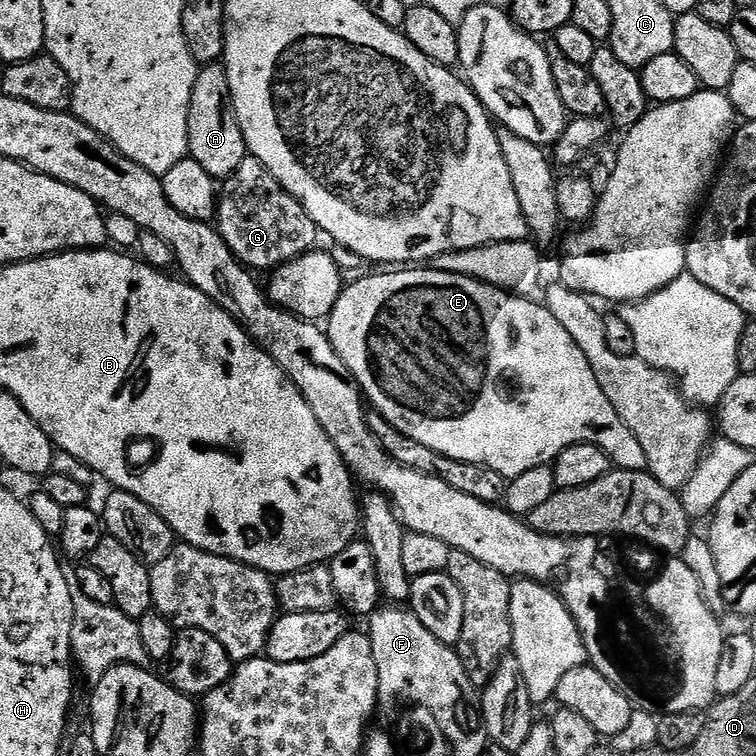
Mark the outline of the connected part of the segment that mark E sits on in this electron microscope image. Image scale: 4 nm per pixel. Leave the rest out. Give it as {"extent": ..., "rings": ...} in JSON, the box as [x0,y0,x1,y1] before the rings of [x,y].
{"extent":[326,266,647,478],"rings":[[[408,266],[403,270],[377,272],[380,272],[377,276],[364,276],[341,291],[332,315],[327,317],[326,331],[334,350],[348,367],[353,380],[360,385],[360,391],[366,397],[367,403],[379,412],[382,418],[386,418],[386,422],[390,422],[394,430],[406,434],[406,438],[414,438],[414,442],[422,442],[422,446],[446,458],[485,464],[505,478],[526,474],[526,470],[534,470],[534,466],[551,465],[556,456],[566,450],[566,446],[575,444],[597,444],[611,458],[617,469],[625,468],[635,472],[647,469],[646,454],[643,453],[638,438],[634,438],[626,422],[618,418],[618,410],[610,406],[610,398],[602,394],[602,386],[598,386],[598,378],[594,378],[594,370],[590,370],[586,354],[578,350],[578,342],[574,342],[574,338],[566,334],[566,329],[559,324],[558,318],[554,318],[554,314],[550,314],[550,310],[545,308],[543,303],[517,296],[474,278],[466,278],[462,274],[439,272],[430,266]]]}

